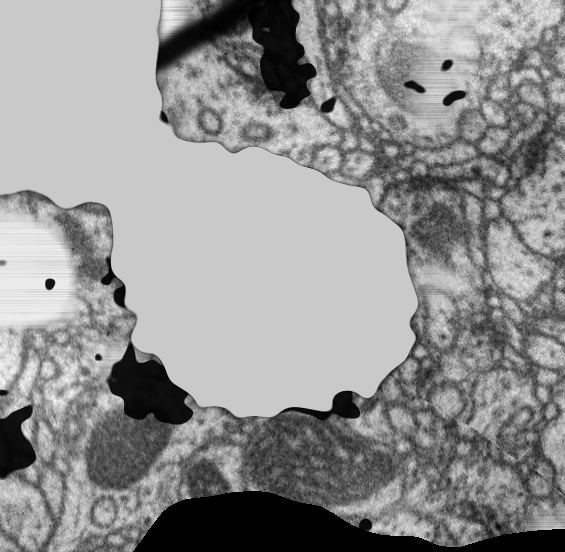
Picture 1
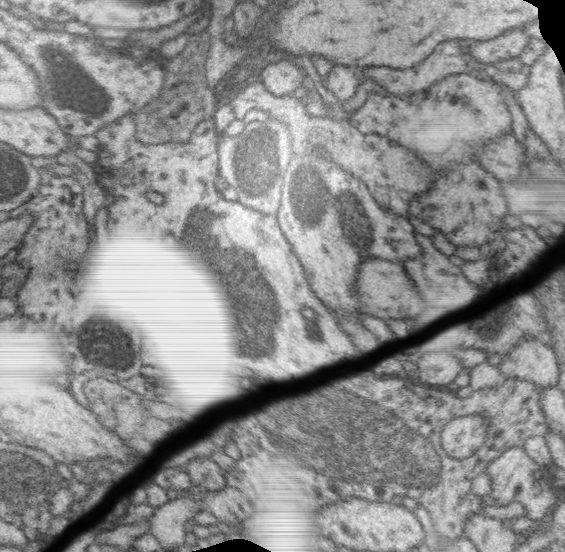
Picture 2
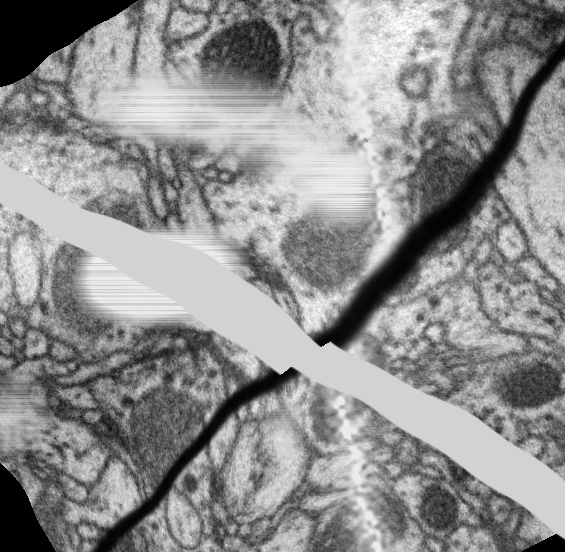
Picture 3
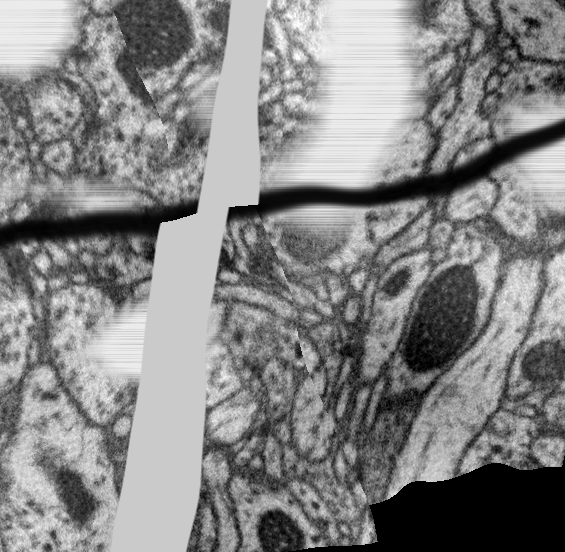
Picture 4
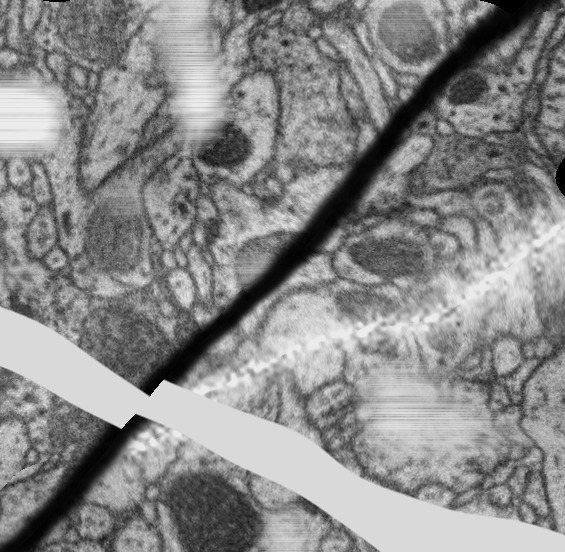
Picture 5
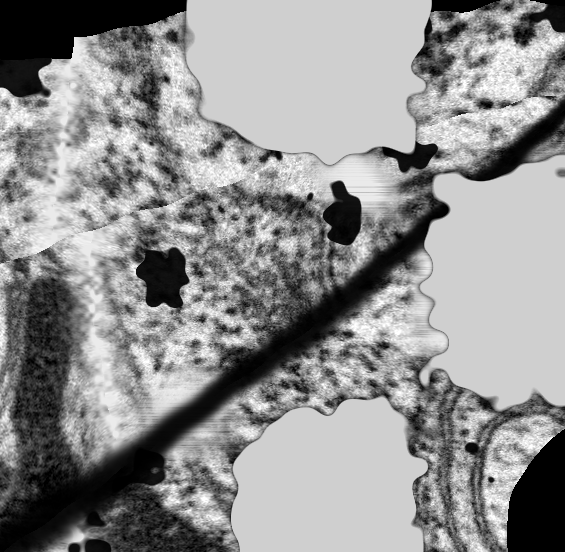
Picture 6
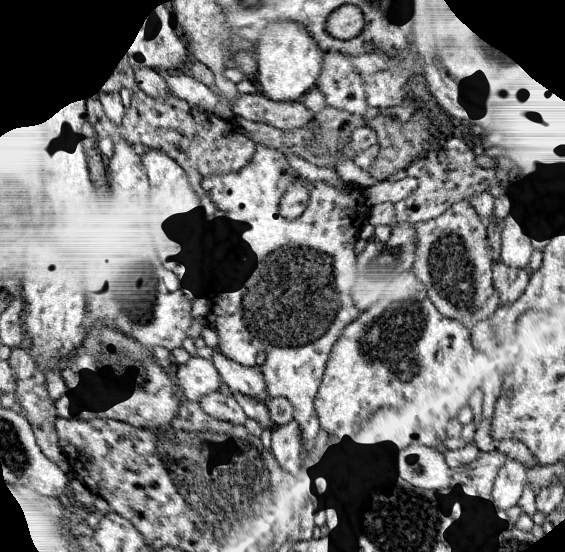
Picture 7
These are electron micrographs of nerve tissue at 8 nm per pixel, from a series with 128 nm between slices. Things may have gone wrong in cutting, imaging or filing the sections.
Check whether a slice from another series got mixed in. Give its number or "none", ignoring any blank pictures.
6

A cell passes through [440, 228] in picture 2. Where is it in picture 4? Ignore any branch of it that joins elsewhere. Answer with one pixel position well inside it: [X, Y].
[138, 26]

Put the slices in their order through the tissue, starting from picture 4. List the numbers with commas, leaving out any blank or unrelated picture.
4, 7, 5, 2, 3, 1

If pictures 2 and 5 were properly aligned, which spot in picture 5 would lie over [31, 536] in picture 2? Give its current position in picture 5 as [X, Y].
[40, 20]

